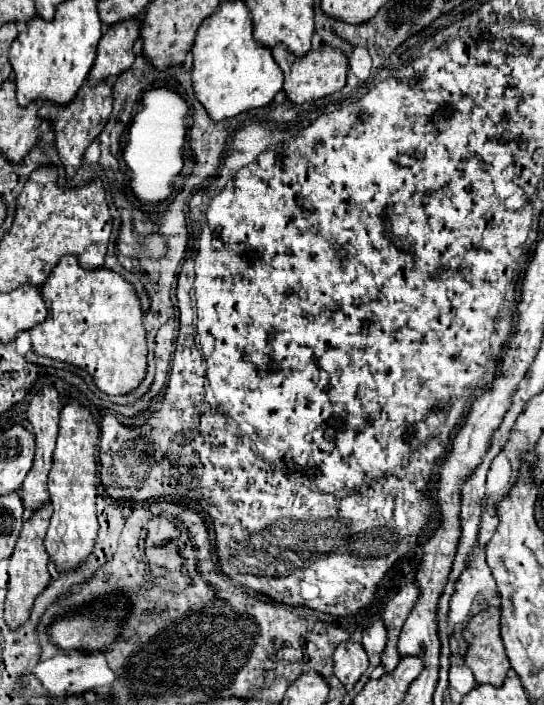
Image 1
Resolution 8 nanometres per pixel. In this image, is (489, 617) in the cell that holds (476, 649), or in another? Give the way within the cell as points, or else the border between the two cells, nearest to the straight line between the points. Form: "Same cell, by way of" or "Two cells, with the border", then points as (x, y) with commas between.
Same cell, by way of (486, 634)

